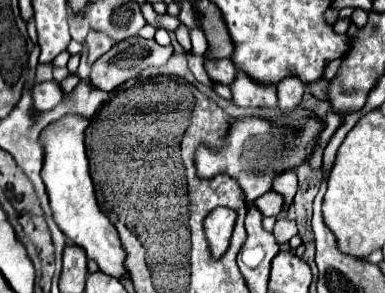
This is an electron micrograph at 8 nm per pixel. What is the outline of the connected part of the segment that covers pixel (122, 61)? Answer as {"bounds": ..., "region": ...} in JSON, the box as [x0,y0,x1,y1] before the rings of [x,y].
{"bounds":[90,37,174,91],"region":[[[130,37],[122,43],[116,43],[108,53],[104,53],[94,65],[92,65],[92,71],[90,71],[90,81],[96,89],[102,89],[102,91],[114,91],[118,89],[120,85],[124,85],[126,81],[130,79],[136,79],[142,75],[144,69],[148,67],[160,67],[164,63],[168,63],[168,59],[174,55],[174,47],[172,45],[158,45],[154,39],[142,39],[142,37]]]}

